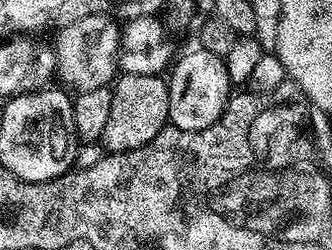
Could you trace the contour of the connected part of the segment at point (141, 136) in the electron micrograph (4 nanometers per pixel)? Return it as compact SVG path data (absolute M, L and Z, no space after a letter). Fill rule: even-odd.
M121 74L116 77L112 89L111 115L100 138L106 153L135 150L169 124L169 85L164 75Z

